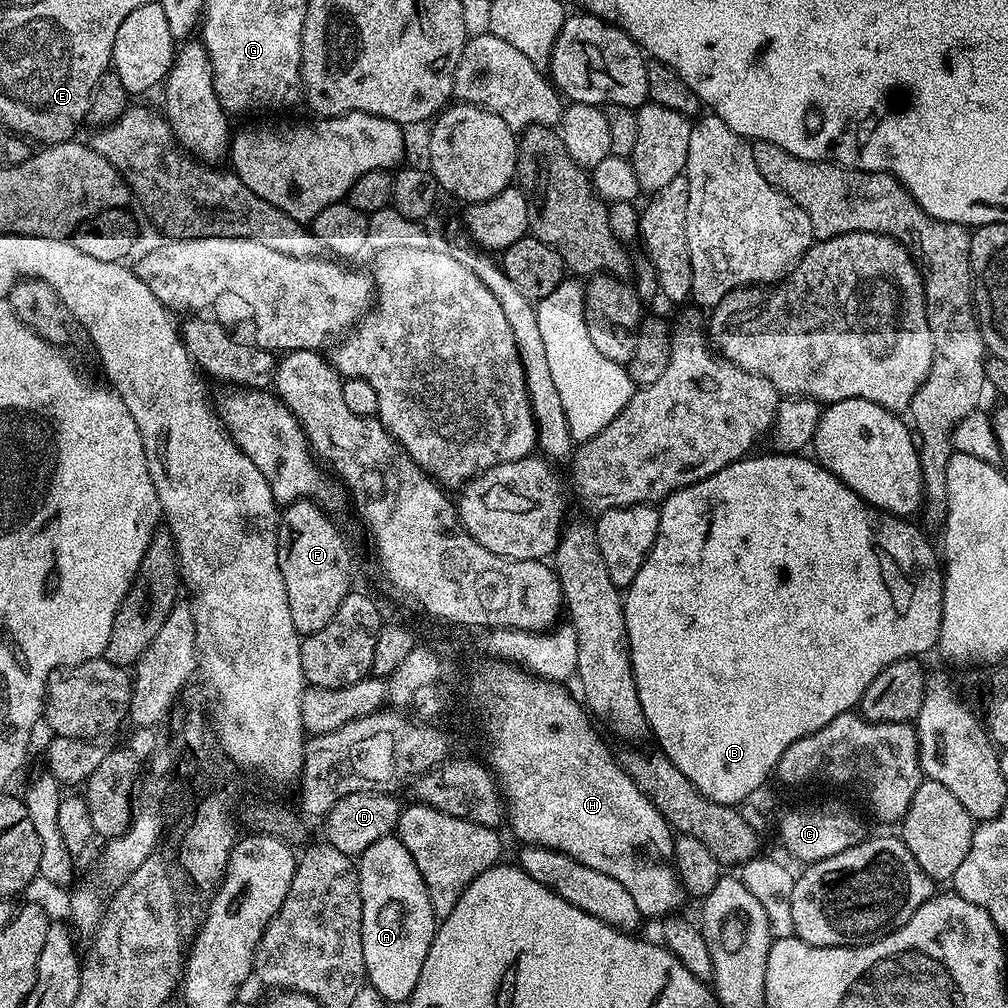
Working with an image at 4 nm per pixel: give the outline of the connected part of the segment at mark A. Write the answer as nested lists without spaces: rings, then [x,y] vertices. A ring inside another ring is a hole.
[[[393,834],[378,838],[358,857],[360,877],[360,901],[362,902],[362,952],[367,983],[389,1004],[403,1005],[418,986],[418,974],[422,974],[422,962],[430,954],[430,942],[434,942],[438,918],[432,909],[432,895],[412,852]]]

